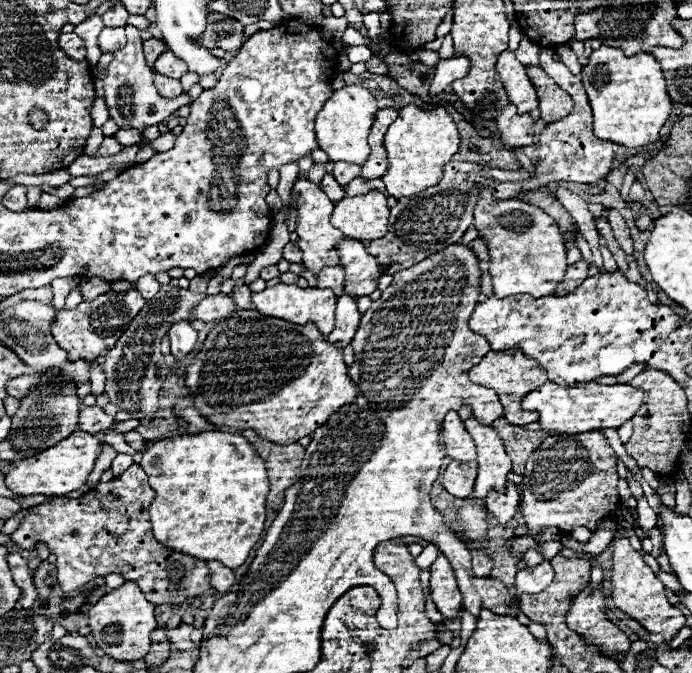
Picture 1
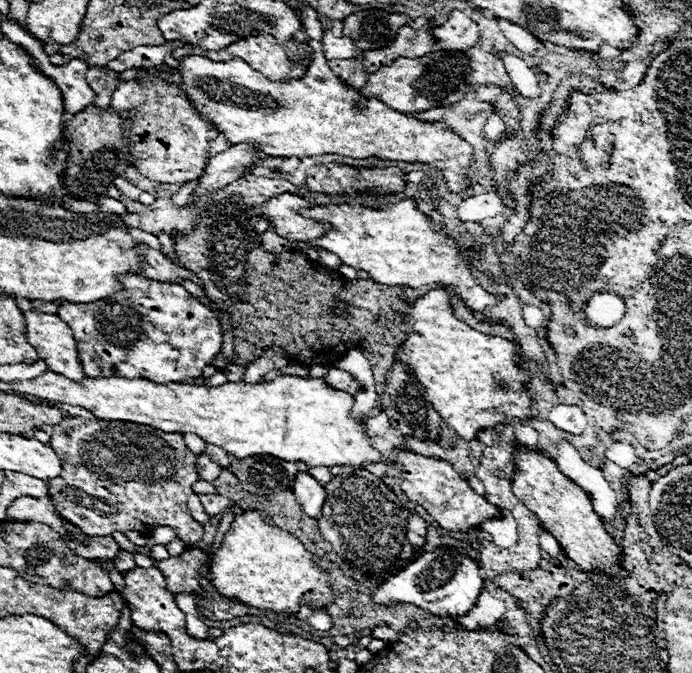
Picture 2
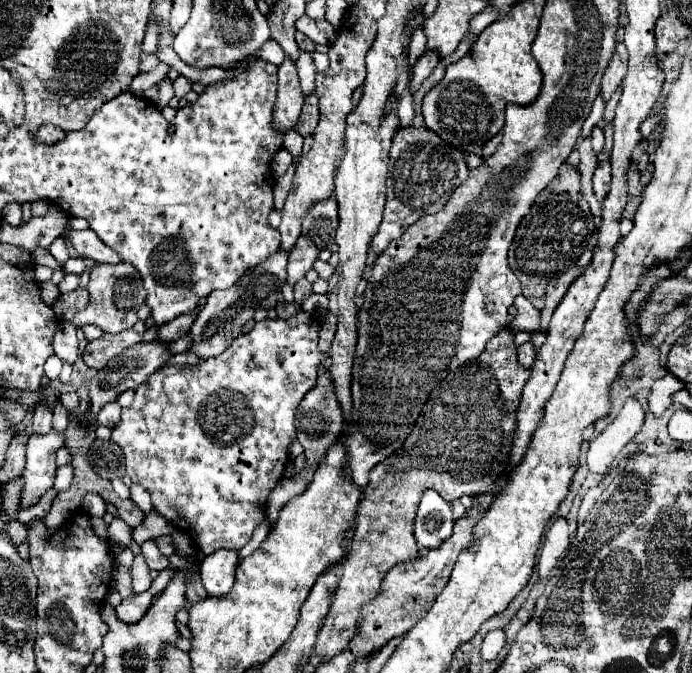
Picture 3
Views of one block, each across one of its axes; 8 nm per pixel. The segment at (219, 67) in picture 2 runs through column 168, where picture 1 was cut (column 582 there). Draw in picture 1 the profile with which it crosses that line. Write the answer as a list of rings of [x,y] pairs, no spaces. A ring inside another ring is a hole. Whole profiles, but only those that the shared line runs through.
[[[600,46],[590,54],[580,74],[594,114],[594,136],[626,148],[638,148],[660,140],[658,130],[668,120],[672,102],[666,94],[660,64],[652,54],[638,52],[634,56],[624,56],[618,48]]]

